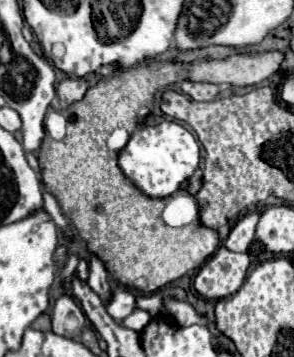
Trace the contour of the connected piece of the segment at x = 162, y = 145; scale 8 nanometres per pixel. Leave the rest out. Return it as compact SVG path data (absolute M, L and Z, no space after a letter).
M163 121L153 127L139 127L131 133L129 143L119 151L117 163L125 177L147 197L165 199L173 195L199 167L199 143L191 131L177 121Z

